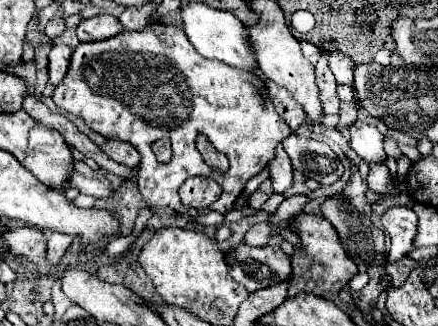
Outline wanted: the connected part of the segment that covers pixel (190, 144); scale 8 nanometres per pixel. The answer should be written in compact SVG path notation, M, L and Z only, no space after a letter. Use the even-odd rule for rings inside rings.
M153 23L143 31L121 31L119 35L105 39L105 41L93 41L93 43L79 43L79 47L73 51L69 71L65 79L55 87L53 101L63 111L85 119L85 125L103 135L105 139L119 139L131 143L141 153L141 165L139 165L139 193L143 195L145 203L149 207L169 207L183 215L203 215L203 211L195 211L189 207L183 207L179 201L179 187L189 177L211 177L223 189L223 195L210 210L217 211L223 215L229 213L243 193L247 181L259 171L263 171L273 159L275 149L285 139L291 129L289 125L279 117L279 113L273 107L273 101L267 95L265 83L247 71L227 67L225 63L203 59L191 41L187 39L185 31L171 23ZM197 135L205 135L209 143L229 157L229 171L227 173L213 173L201 153L197 151ZM169 137L173 147L173 159L169 163L159 163L155 159L155 153L151 151L153 141Z

